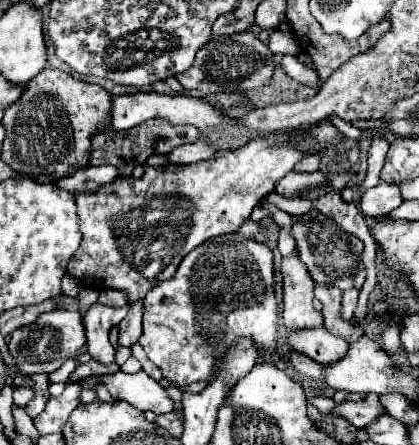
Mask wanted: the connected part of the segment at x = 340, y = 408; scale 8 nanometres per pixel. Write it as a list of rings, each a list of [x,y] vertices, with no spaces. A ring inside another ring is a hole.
[[[373,392],[368,393],[367,399],[363,399],[363,401],[348,403],[344,400],[336,403],[331,411],[333,417],[343,417],[357,429],[363,429],[367,423],[377,419],[377,415],[383,415],[383,413],[385,413],[385,409],[379,403],[379,396]]]

